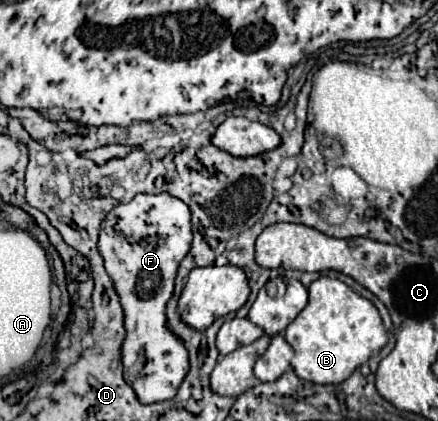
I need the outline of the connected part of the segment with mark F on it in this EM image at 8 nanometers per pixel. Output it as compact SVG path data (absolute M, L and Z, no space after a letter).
M137 194L131 202L119 204L113 208L107 218L101 224L101 234L99 234L99 252L105 260L107 274L111 276L115 290L121 298L121 306L125 312L125 328L127 328L127 338L123 342L123 376L127 384L137 392L139 402L143 404L153 404L153 402L163 402L171 400L177 394L177 388L181 386L187 370L189 370L189 354L187 348L179 338L175 338L169 328L167 328L167 318L165 318L165 306L173 294L173 282L177 268L181 260L187 256L191 250L191 212L189 206L167 194Z

